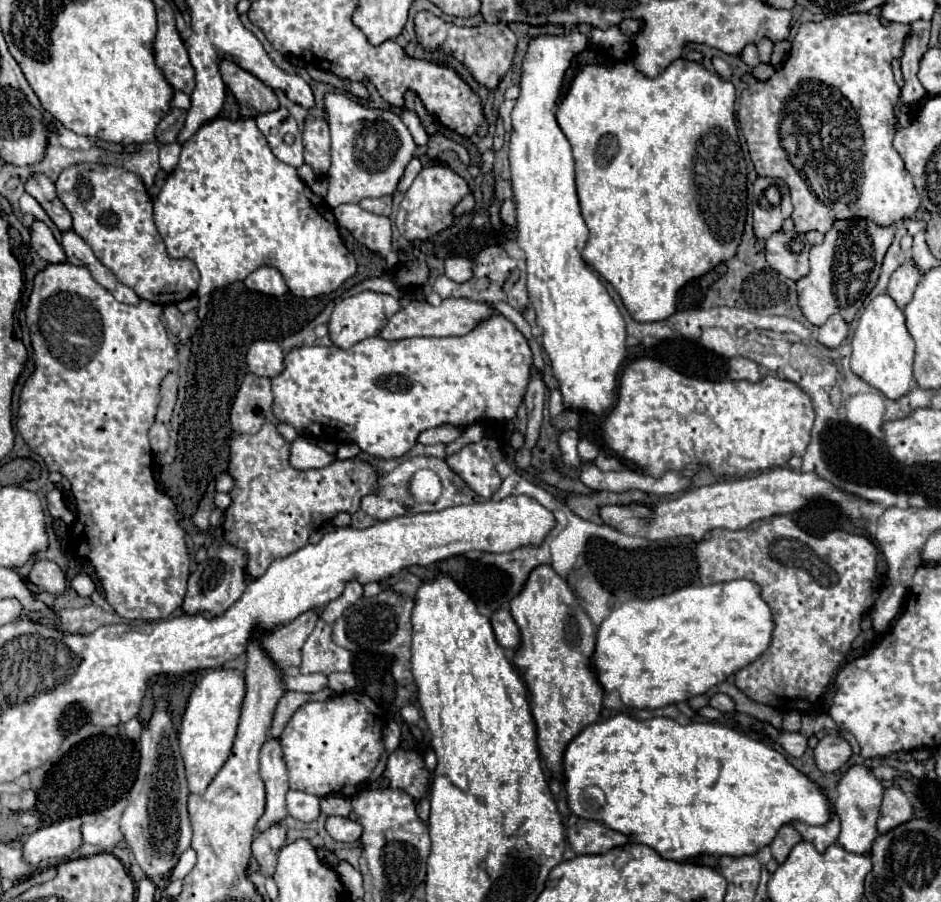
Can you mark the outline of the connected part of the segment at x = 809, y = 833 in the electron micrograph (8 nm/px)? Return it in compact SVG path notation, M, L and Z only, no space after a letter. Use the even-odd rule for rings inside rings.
M833 814L829 824L819 826L819 828L809 826L809 824L799 824L799 822L795 822L793 826L803 836L803 840L811 842L819 852L825 852L827 846L831 846L837 840L837 836L839 836L839 818L835 814Z

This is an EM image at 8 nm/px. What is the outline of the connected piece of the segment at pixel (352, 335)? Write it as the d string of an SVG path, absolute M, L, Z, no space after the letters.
M365 290L365 292L359 292L355 296L349 296L349 298L335 304L335 310L333 310L331 320L329 320L331 340L333 340L333 344L337 344L341 348L351 348L357 342L379 334L381 328L385 328L385 324L389 322L389 318L399 310L401 310L401 302L389 294Z

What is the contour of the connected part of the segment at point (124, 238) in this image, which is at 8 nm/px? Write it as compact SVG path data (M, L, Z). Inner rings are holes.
M75 164L61 172L55 182L57 196L73 216L73 230L91 246L93 254L117 276L117 280L133 288L143 300L155 304L171 304L187 300L197 292L199 270L189 258L171 258L165 250L165 244L153 222L153 202L143 184L143 180L121 168L121 166L103 166L103 164Z

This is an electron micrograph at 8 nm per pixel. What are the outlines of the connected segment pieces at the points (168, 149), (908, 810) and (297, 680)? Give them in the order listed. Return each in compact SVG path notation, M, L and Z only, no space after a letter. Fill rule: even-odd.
M179 142L161 144L161 146L159 146L159 162L161 162L161 168L163 168L165 172L171 172L171 170L177 166L179 152L181 152L181 144L179 144Z
M897 786L887 788L881 804L881 816L877 822L879 834L885 834L897 828L897 824L905 824L905 820L911 820L911 818L913 818L913 804L907 798L907 794Z
M283 674L283 684L287 690L297 690L297 692L319 692L327 686L327 676L325 674Z

